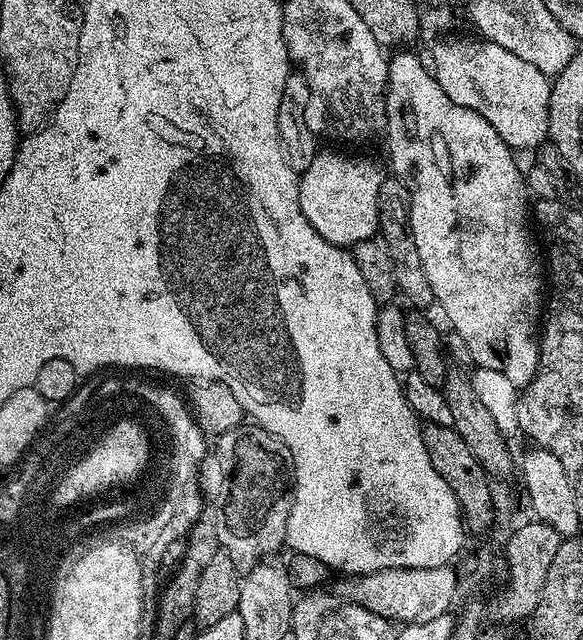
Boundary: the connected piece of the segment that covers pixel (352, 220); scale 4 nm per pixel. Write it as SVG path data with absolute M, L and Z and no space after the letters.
M321 150L299 177L298 201L301 202L304 220L316 235L339 247L353 248L357 242L365 241L378 233L380 186L385 172L375 161Z

